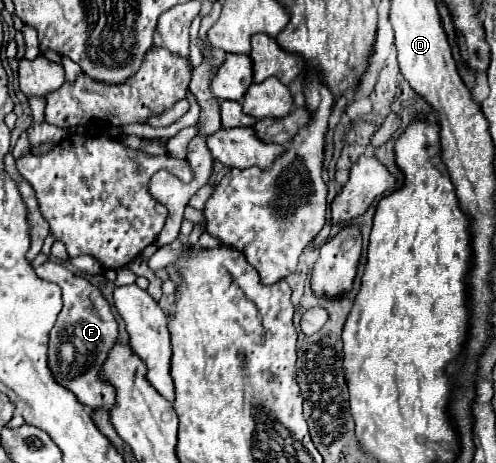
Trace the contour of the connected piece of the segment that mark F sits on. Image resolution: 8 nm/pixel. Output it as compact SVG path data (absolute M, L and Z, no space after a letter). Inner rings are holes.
M46 260L42 266L36 268L36 274L42 280L58 284L62 288L64 300L64 308L50 332L48 344L48 366L52 370L52 376L60 386L70 390L88 410L110 412L114 408L116 390L108 380L102 380L100 374L110 350L116 346L118 340L118 324L112 316L110 304L96 286L92 286L86 278L72 274L64 264L56 260Z

